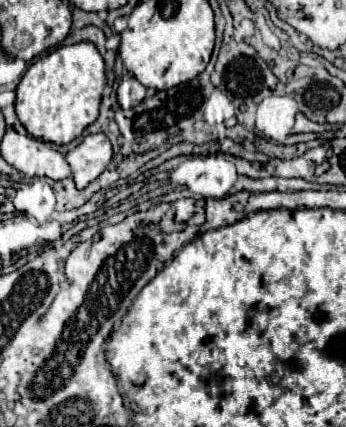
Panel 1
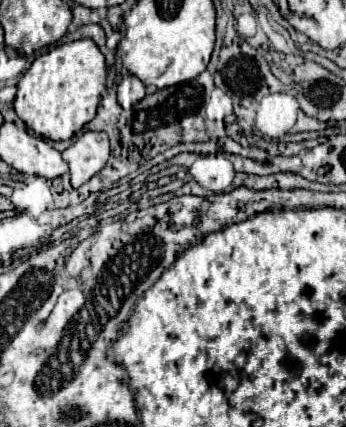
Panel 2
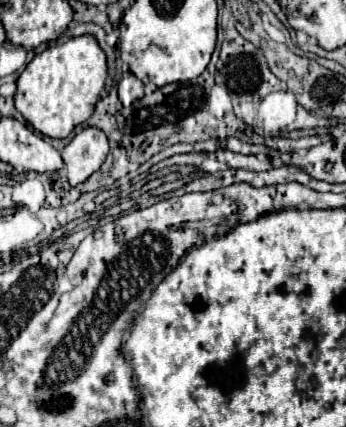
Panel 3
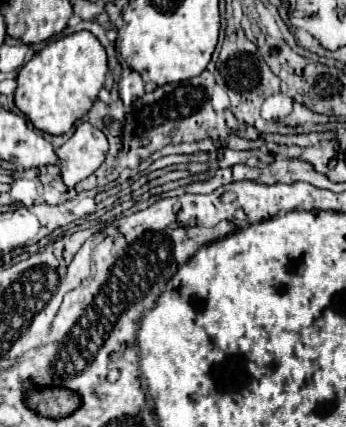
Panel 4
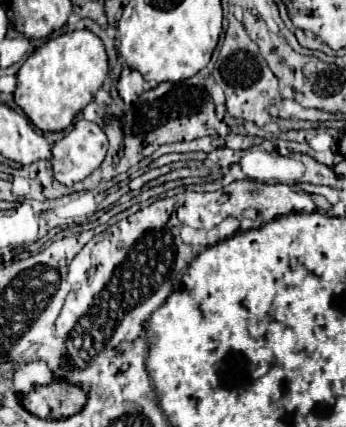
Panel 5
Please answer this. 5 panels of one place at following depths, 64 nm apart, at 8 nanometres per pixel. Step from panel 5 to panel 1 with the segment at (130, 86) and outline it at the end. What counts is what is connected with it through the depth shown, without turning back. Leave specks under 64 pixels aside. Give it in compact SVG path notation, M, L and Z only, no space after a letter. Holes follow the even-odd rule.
M124 76L118 86L118 104L124 110L128 110L140 104L144 98L146 98L146 88L134 76Z

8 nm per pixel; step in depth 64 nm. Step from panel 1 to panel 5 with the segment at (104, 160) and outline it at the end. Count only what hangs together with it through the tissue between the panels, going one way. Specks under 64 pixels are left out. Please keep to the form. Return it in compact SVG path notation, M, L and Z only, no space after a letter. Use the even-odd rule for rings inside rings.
M78 120L70 134L52 146L54 176L64 186L72 186L90 176L104 160L108 138L102 128L88 120Z

